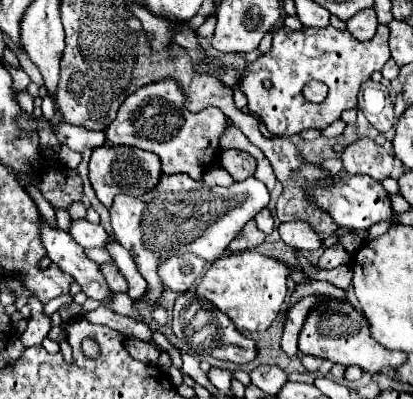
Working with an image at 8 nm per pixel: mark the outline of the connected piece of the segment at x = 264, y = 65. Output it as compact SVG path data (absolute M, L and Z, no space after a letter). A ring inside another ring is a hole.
M379 25L377 33L371 41L357 41L349 31L339 31L335 27L323 27L323 29L309 29L309 27L301 27L299 31L291 31L287 27L279 27L273 31L273 45L267 53L263 53L257 61L247 63L247 75L241 81L241 91L247 95L249 99L249 109L259 113L267 125L269 131L277 133L279 137L293 137L305 129L325 129L329 123L337 121L341 117L341 113L345 109L357 107L357 91L361 87L363 81L371 79L371 73L381 69L385 65L385 61L391 57L389 55L389 27L387 25ZM269 79L271 81L271 89L263 87L263 81ZM311 81L323 81L329 87L329 95L323 103L309 103L303 97L303 87Z

